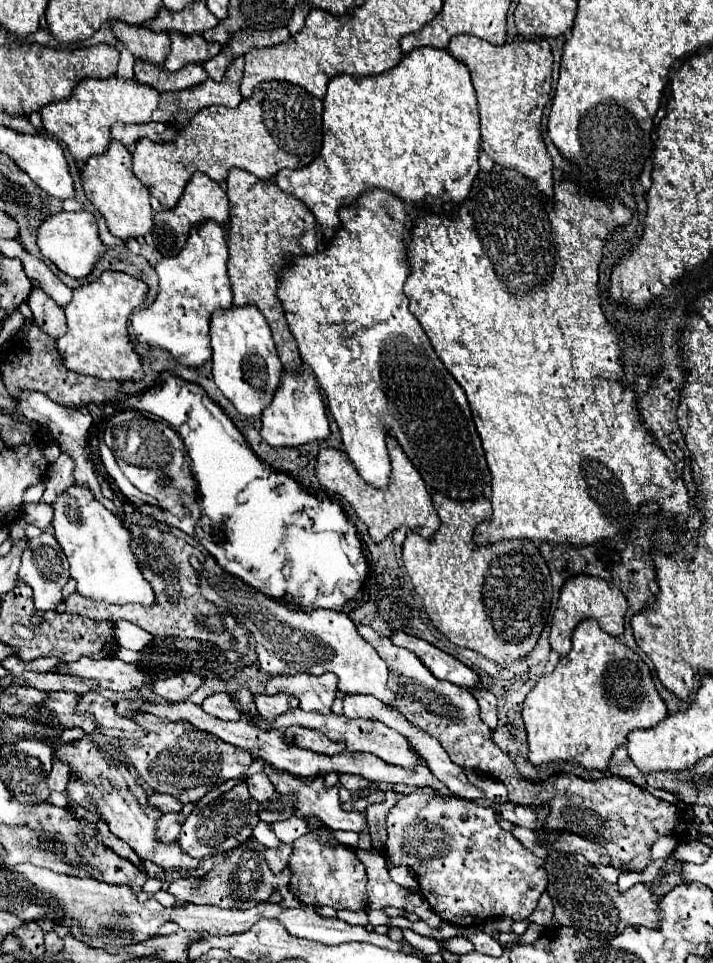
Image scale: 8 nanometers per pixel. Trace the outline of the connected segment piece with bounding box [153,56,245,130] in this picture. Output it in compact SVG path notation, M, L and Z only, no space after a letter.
M239 56L239 58L235 58L235 62L231 62L231 66L227 68L227 74L225 74L225 78L223 78L221 82L215 82L215 80L207 78L203 84L193 86L193 88L189 88L189 90L163 92L163 94L161 94L161 100L159 100L159 108L157 108L155 114L153 114L153 122L163 122L163 124L167 124L167 126L173 126L175 130L183 130L183 128L191 122L191 118L193 118L199 110L203 110L203 108L207 108L207 106L213 106L213 104L221 104L221 106L227 106L227 108L239 106L239 102L243 100L243 96L241 96L241 92L239 92L241 78L243 78L243 66L245 66L243 56Z

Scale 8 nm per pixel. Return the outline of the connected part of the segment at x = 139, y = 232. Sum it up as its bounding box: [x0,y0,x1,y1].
[81,142,153,242]

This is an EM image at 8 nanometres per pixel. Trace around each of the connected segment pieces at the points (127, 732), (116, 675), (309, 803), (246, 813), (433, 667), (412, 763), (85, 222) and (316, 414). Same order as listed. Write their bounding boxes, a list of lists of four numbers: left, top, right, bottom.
[[77,692,145,738],[59,656,149,690],[257,758,369,832],[177,784,259,860],[391,632,479,688],[257,708,421,770],[37,212,105,278],[261,368,331,448]]

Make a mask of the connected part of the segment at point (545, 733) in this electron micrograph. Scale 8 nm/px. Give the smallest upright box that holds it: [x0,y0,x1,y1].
[523,620,667,772]

